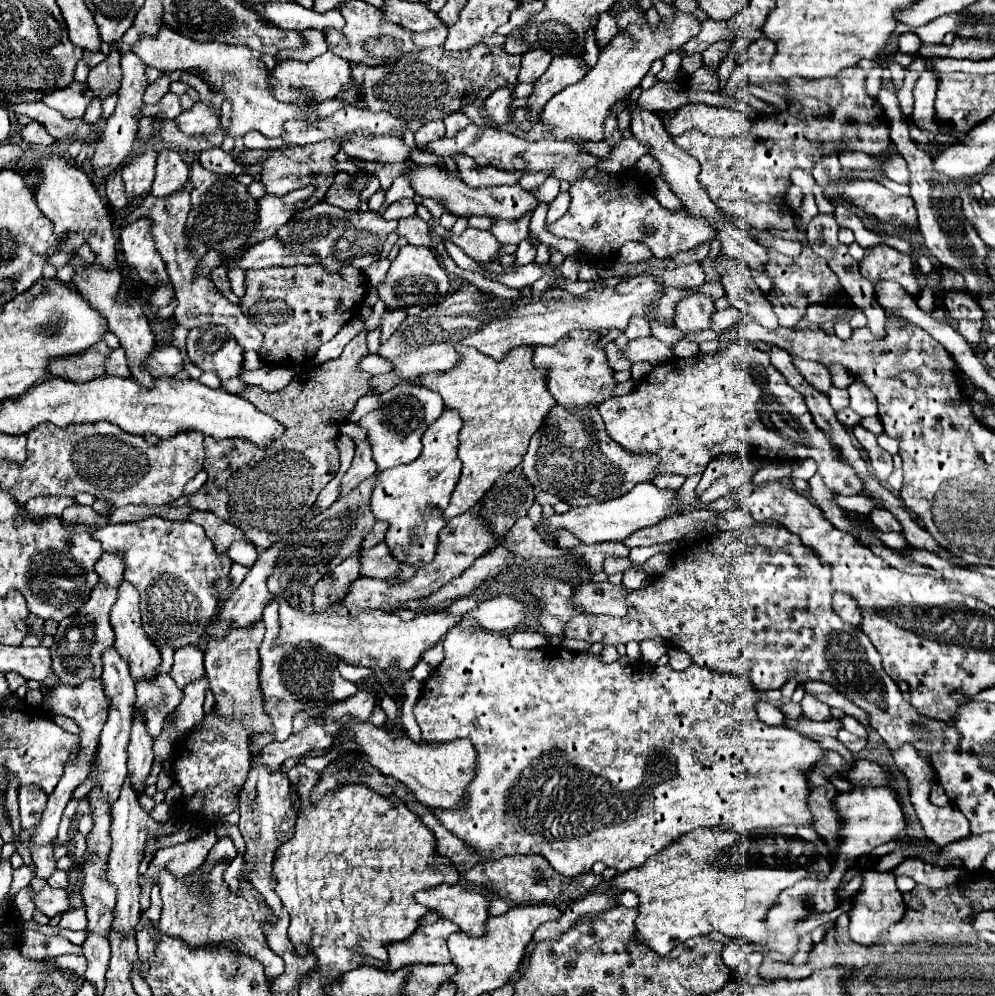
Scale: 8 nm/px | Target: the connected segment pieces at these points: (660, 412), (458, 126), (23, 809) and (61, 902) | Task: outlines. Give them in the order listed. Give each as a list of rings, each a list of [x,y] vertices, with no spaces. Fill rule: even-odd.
[[[750,342],[732,344],[728,350],[714,356],[692,356],[692,358],[672,358],[664,364],[656,364],[650,374],[646,374],[636,388],[618,398],[604,400],[598,410],[606,424],[608,436],[616,440],[624,450],[632,454],[654,454],[660,458],[654,468],[656,476],[660,474],[702,474],[708,462],[718,454],[736,454],[736,446],[746,444],[762,452],[770,452],[770,456],[778,456],[782,460],[804,460],[810,458],[818,464],[818,472],[824,484],[842,496],[856,496],[864,490],[864,480],[854,472],[852,466],[840,462],[838,448],[830,442],[830,438],[816,426],[804,396],[788,386],[786,378],[778,370],[766,372],[768,354],[756,348]]]
[[[448,114],[444,116],[444,124],[446,124],[446,138],[452,138],[454,134],[458,134],[460,130],[464,130],[472,120],[466,114]]]
[[[22,786],[20,790],[20,818],[22,830],[40,822],[48,796],[38,786]]]
[[[44,886],[44,890],[40,890],[40,892],[34,892],[34,904],[38,910],[42,910],[50,918],[70,910],[66,890],[58,890],[58,888],[50,888],[50,886]]]

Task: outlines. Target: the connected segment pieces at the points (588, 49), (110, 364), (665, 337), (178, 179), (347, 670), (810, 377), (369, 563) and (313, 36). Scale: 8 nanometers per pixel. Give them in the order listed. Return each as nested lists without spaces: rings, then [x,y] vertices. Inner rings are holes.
[[[589,30],[586,33],[586,40],[588,43],[585,45],[585,52],[584,52],[584,58],[589,67],[589,69],[592,69],[598,60],[600,50],[598,50],[598,47],[596,46],[595,36],[594,36],[594,30]]]
[[[116,348],[110,352],[106,364],[104,364],[106,374],[114,374],[114,376],[130,376],[130,368],[126,366],[126,354],[122,348]]]
[[[650,321],[652,335],[665,343],[669,348],[672,348],[678,341],[684,337],[684,333],[677,327],[666,327],[657,322]]]
[[[162,150],[156,164],[156,180],[152,184],[152,196],[168,198],[170,194],[184,188],[190,178],[190,168],[182,156],[174,150]]]
[[[339,661],[338,670],[341,676],[353,683],[365,680],[373,675],[374,670],[366,667],[354,666],[344,661]]]
[[[792,356],[792,362],[794,366],[800,370],[800,374],[806,378],[806,382],[810,386],[814,386],[818,392],[822,394],[828,394],[832,382],[830,382],[830,372],[826,366],[822,364],[816,364],[816,362],[810,362],[810,360],[802,360],[802,358],[796,358]]]
[[[380,542],[378,546],[374,546],[370,550],[360,552],[360,576],[388,580],[388,578],[394,578],[400,564],[402,562],[392,558],[392,554],[388,552],[388,546],[384,542]]]
[[[308,28],[302,32],[302,36],[306,38],[306,46],[296,50],[296,52],[280,52],[278,60],[282,58],[294,58],[294,60],[312,60],[320,54],[324,54],[328,50],[326,46],[326,38],[324,38],[324,32],[322,30],[314,30],[314,28]]]

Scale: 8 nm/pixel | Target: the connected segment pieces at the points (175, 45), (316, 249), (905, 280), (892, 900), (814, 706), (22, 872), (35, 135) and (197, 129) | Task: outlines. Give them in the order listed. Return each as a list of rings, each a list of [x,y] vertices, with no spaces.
[[[162,24],[156,36],[142,34],[138,42],[132,46],[132,52],[138,54],[138,58],[160,70],[160,72],[192,72],[206,80],[212,88],[212,92],[218,92],[224,96],[224,100],[230,100],[232,114],[230,114],[230,134],[234,140],[242,138],[250,130],[258,130],[266,138],[278,138],[284,134],[284,122],[290,118],[304,118],[310,124],[318,120],[316,112],[312,110],[312,104],[276,104],[272,96],[268,96],[268,88],[264,88],[264,76],[268,76],[266,66],[256,58],[250,56],[248,48],[236,48],[222,42],[198,42],[190,36],[184,36],[182,32],[170,28],[168,24]]]
[[[320,202],[308,208],[308,212],[296,212],[286,224],[278,228],[276,236],[288,248],[300,246],[300,248],[310,250],[318,258],[316,264],[324,266],[326,272],[336,272],[338,268],[348,266],[348,264],[364,270],[380,258],[382,244],[386,236],[396,230],[396,226],[398,222],[386,222],[382,220],[380,214],[370,212],[370,210],[368,212],[348,212],[338,206]]]
[[[876,244],[866,250],[860,272],[873,283],[892,280],[908,293],[915,295],[919,290],[916,269],[912,258],[902,254],[888,244]]]
[[[864,870],[862,872],[864,882],[860,892],[854,896],[854,904],[848,912],[850,916],[850,936],[854,942],[862,944],[862,946],[872,946],[878,942],[878,936],[892,924],[896,924],[904,912],[906,912],[906,904],[902,900],[902,894],[896,888],[894,882],[894,874],[892,872],[878,872],[878,870]]]
[[[808,694],[802,698],[800,706],[802,706],[802,714],[806,718],[810,718],[810,720],[818,720],[820,722],[820,720],[830,720],[832,718],[830,708],[826,704],[820,704],[820,702],[812,700],[812,696],[808,696]]]
[[[20,866],[14,870],[14,878],[12,878],[12,886],[10,886],[10,896],[14,896],[18,890],[26,888],[32,880],[32,870],[28,866]]]
[[[30,122],[28,126],[24,126],[22,132],[20,132],[20,136],[22,136],[22,140],[26,140],[26,142],[30,142],[30,144],[50,146],[50,144],[56,142],[56,140],[54,140],[52,136],[48,136],[48,132],[46,132],[44,128],[40,128],[40,124],[36,124],[36,122]]]
[[[196,102],[192,110],[176,118],[176,124],[184,134],[212,134],[220,126],[220,118],[214,110],[210,110],[210,106]]]

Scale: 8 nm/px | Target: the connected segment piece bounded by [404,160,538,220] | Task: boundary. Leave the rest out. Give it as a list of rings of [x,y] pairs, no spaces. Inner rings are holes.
[[[442,160],[442,164],[432,164],[432,166],[412,162],[412,166],[406,168],[404,176],[410,180],[410,184],[418,196],[436,200],[448,212],[462,210],[462,212],[466,212],[466,216],[486,214],[486,216],[494,216],[500,220],[516,220],[518,216],[524,216],[524,212],[530,212],[538,206],[538,200],[530,192],[522,190],[520,184],[492,186],[492,188],[470,188],[460,178],[454,178],[450,172],[452,172],[452,160]],[[452,206],[456,206],[456,208],[452,208]]]

